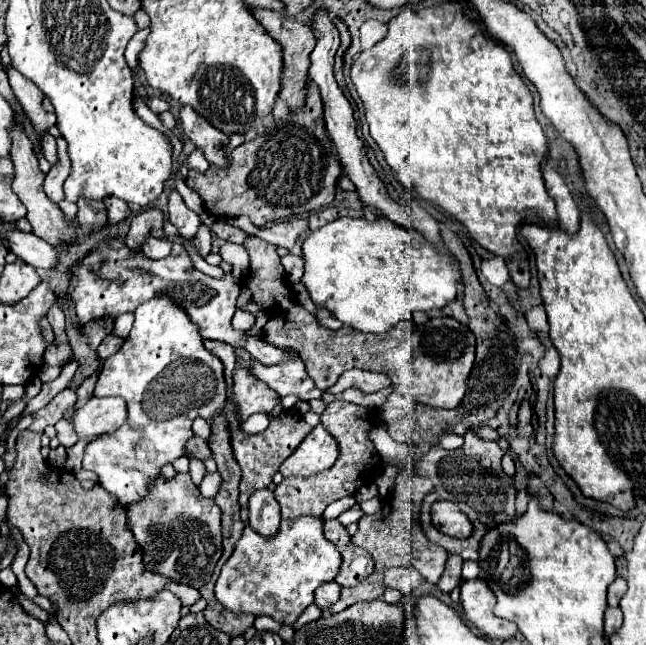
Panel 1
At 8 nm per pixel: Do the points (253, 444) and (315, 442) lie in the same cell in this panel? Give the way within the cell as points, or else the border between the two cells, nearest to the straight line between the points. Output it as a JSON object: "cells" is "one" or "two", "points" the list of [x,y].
{"cells":"two","points":[[279,471],[282,463],[294,453],[296,447],[302,443],[306,435],[313,428]]}

